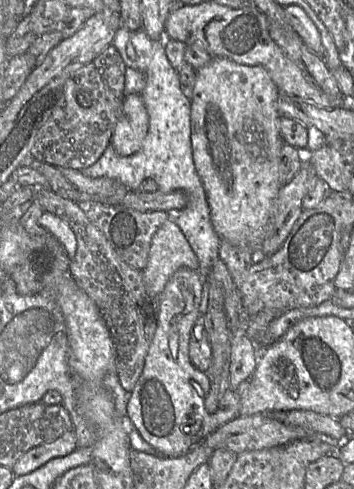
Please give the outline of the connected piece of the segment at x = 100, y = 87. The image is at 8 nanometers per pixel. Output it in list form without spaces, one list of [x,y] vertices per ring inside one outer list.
[[[112,44],[97,58],[73,72],[65,82],[62,102],[38,132],[30,158],[57,168],[83,170],[98,161],[111,144],[125,98],[127,66]]]

